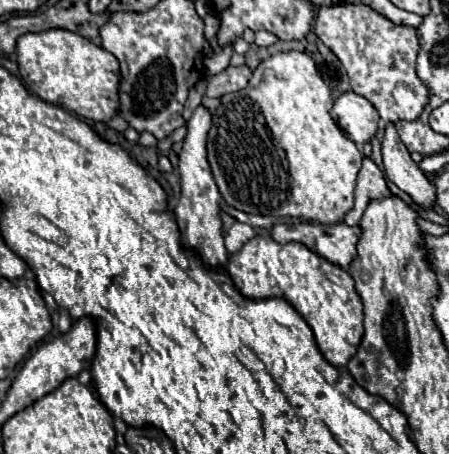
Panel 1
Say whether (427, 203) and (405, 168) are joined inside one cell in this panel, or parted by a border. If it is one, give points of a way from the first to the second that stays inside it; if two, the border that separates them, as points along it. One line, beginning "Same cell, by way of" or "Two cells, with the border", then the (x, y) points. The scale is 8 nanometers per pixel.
Same cell, by way of (414, 173)

